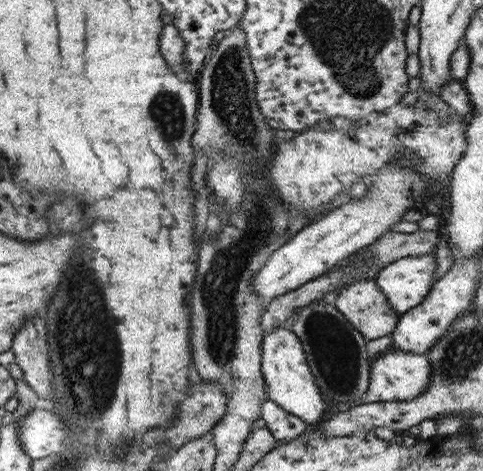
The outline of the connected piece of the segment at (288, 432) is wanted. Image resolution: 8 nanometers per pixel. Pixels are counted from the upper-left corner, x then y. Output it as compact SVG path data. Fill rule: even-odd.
M269 399L261 402L259 416L264 420L265 428L276 441L290 441L308 427L303 420L285 412Z

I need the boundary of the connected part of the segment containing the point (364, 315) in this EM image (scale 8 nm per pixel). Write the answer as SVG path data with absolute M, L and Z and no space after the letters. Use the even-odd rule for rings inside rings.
M371 278L350 284L340 293L333 306L365 341L390 334L399 317Z

